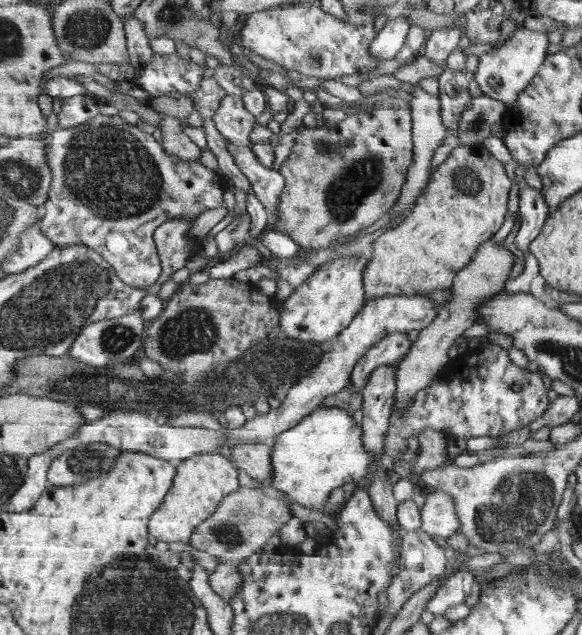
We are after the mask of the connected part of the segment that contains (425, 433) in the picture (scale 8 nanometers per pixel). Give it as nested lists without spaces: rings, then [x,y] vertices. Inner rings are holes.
[[[425,427],[419,435],[419,448],[415,461],[407,464],[415,474],[421,474],[427,470],[436,470],[441,468],[441,465],[447,465],[449,461],[449,453],[447,453],[445,441],[445,434]]]

